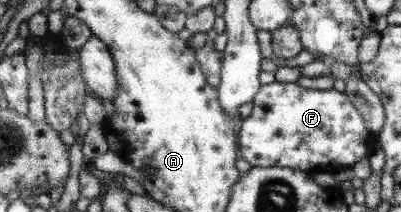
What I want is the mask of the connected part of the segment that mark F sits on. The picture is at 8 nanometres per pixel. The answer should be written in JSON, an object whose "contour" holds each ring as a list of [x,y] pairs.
{"contour":[[[276,80],[264,84],[254,98],[251,114],[239,122],[240,158],[252,167],[288,167],[312,173],[322,165],[348,171],[368,155],[370,133],[362,114],[344,92],[306,89]]]}

